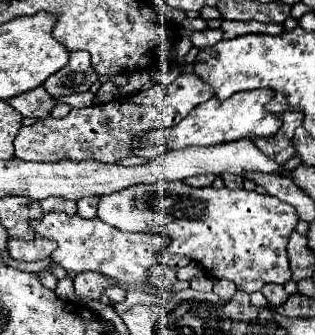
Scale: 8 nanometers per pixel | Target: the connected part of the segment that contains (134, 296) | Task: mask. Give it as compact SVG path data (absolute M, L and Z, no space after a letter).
M127 291L127 296L125 300L121 303L113 304L112 307L117 312L118 315L121 315L126 310L132 308L132 306L137 304L156 304L156 302L162 301L164 299L158 299L157 296L152 296L146 294L142 291Z

